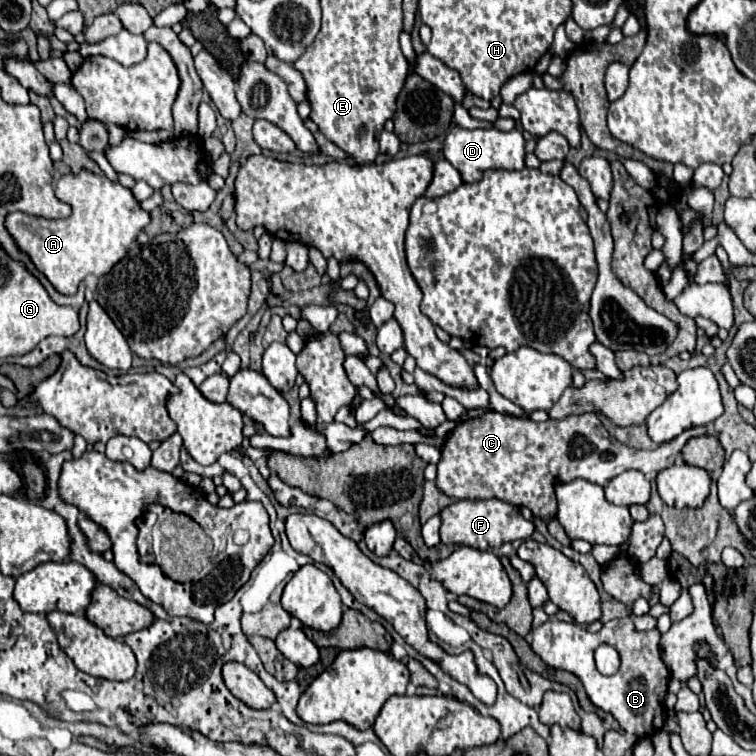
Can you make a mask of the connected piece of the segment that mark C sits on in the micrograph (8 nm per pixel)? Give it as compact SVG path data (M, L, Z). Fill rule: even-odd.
M488 411L480 417L474 417L474 419L468 419L464 423L456 425L448 433L448 437L440 449L442 457L436 465L438 467L436 487L440 489L440 493L444 493L452 499L492 499L492 497L496 497L500 501L506 501L506 503L512 503L518 507L528 507L534 513L534 517L548 523L548 521L556 519L554 487L558 483L570 483L580 477L580 479L586 479L600 487L606 487L610 479L614 479L616 475L620 475L626 469L638 469L650 477L650 475L658 473L660 469L674 465L674 459L678 457L678 453L682 451L686 441L690 437L698 437L704 433L706 433L704 427L696 427L696 429L684 431L670 443L662 443L654 451L638 451L638 449L632 449L632 447L620 443L610 433L606 433L606 427L600 423L596 413L578 413L578 415L564 417L564 419L548 419L548 421L538 423L532 419L518 419L512 415Z

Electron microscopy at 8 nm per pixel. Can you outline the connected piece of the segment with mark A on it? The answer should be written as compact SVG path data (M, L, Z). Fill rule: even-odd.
M80 169L78 175L68 173L60 177L56 183L56 197L72 207L70 217L50 221L16 211L6 217L6 227L56 291L74 295L78 283L86 275L106 275L128 253L138 233L150 223L150 213L140 207L128 187L88 169Z

